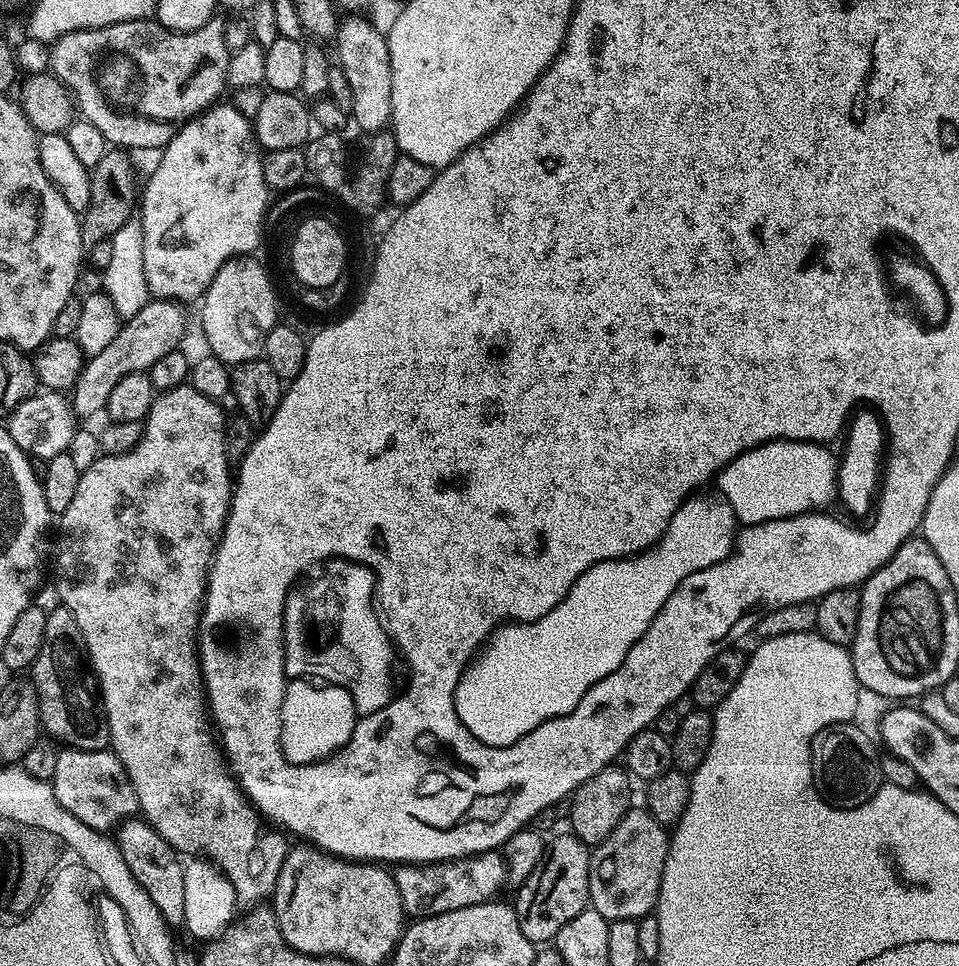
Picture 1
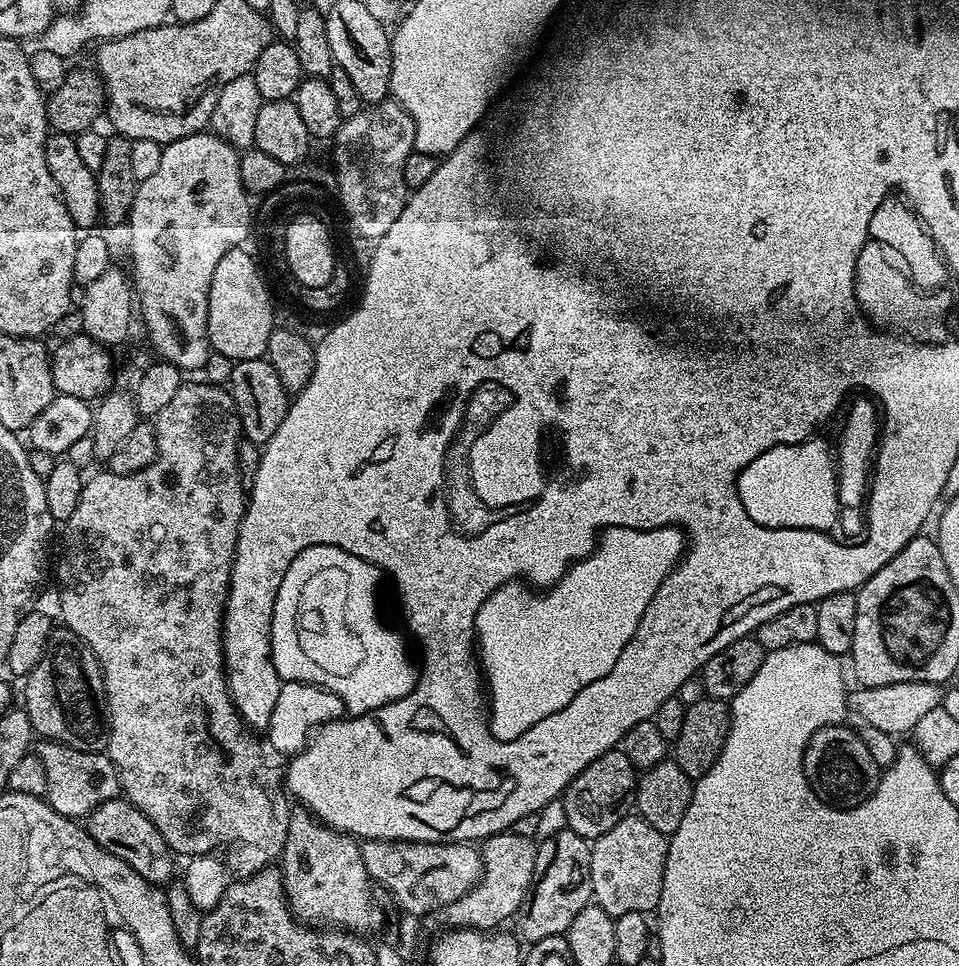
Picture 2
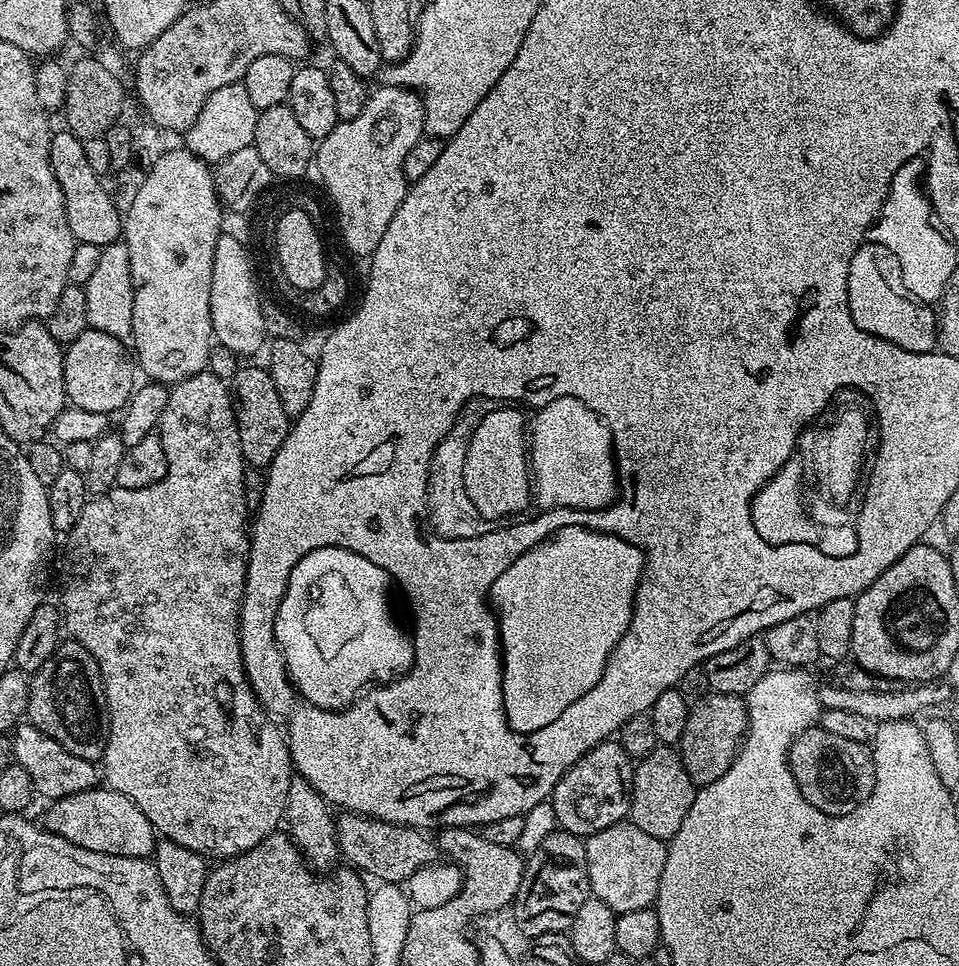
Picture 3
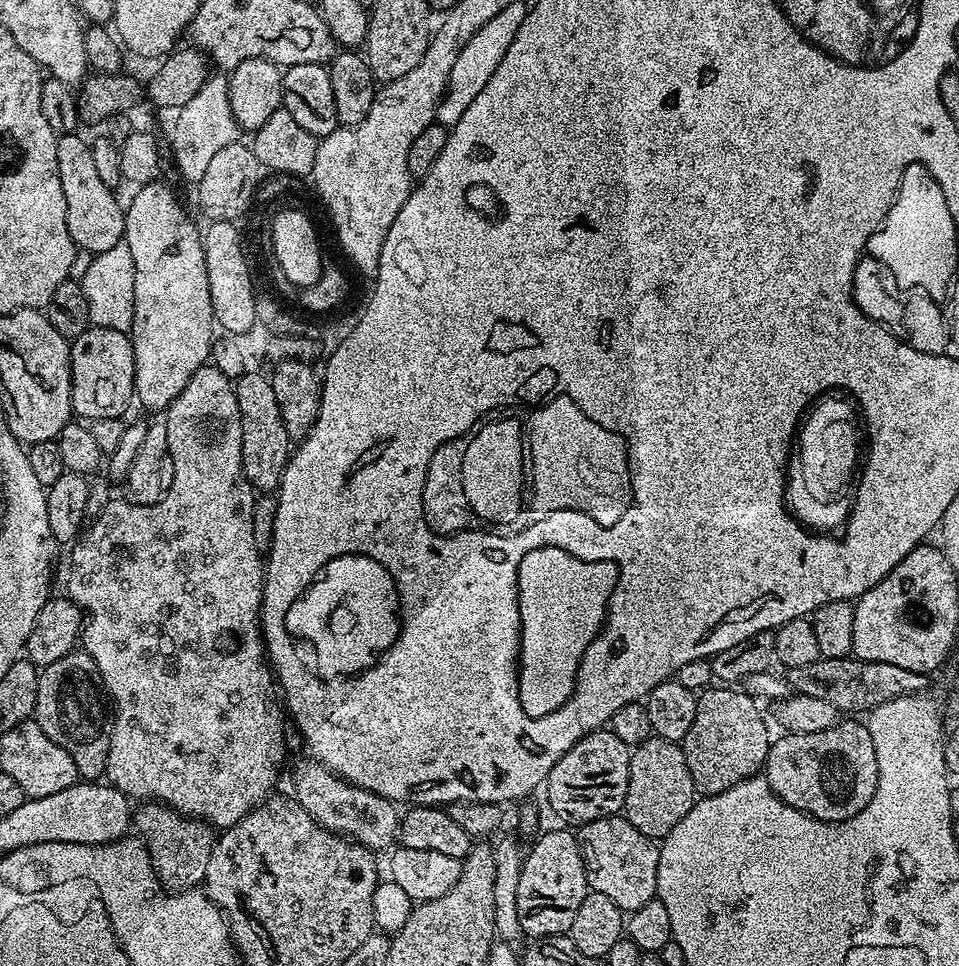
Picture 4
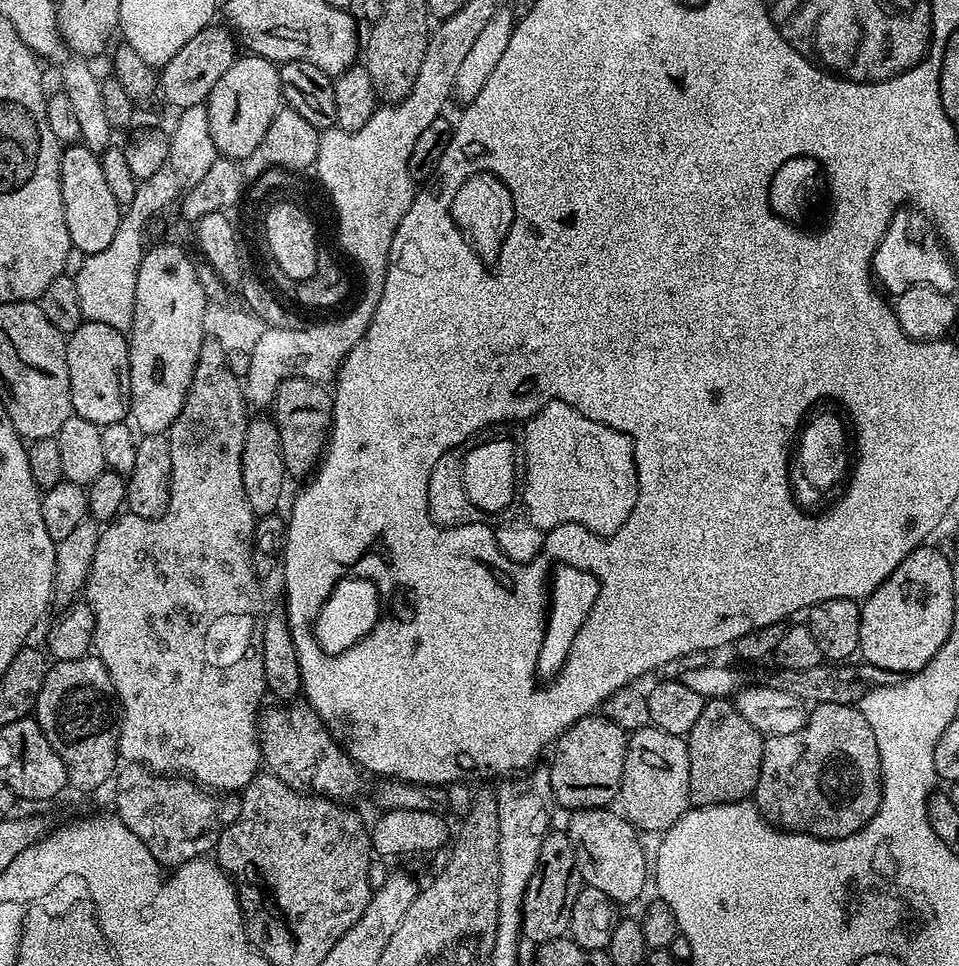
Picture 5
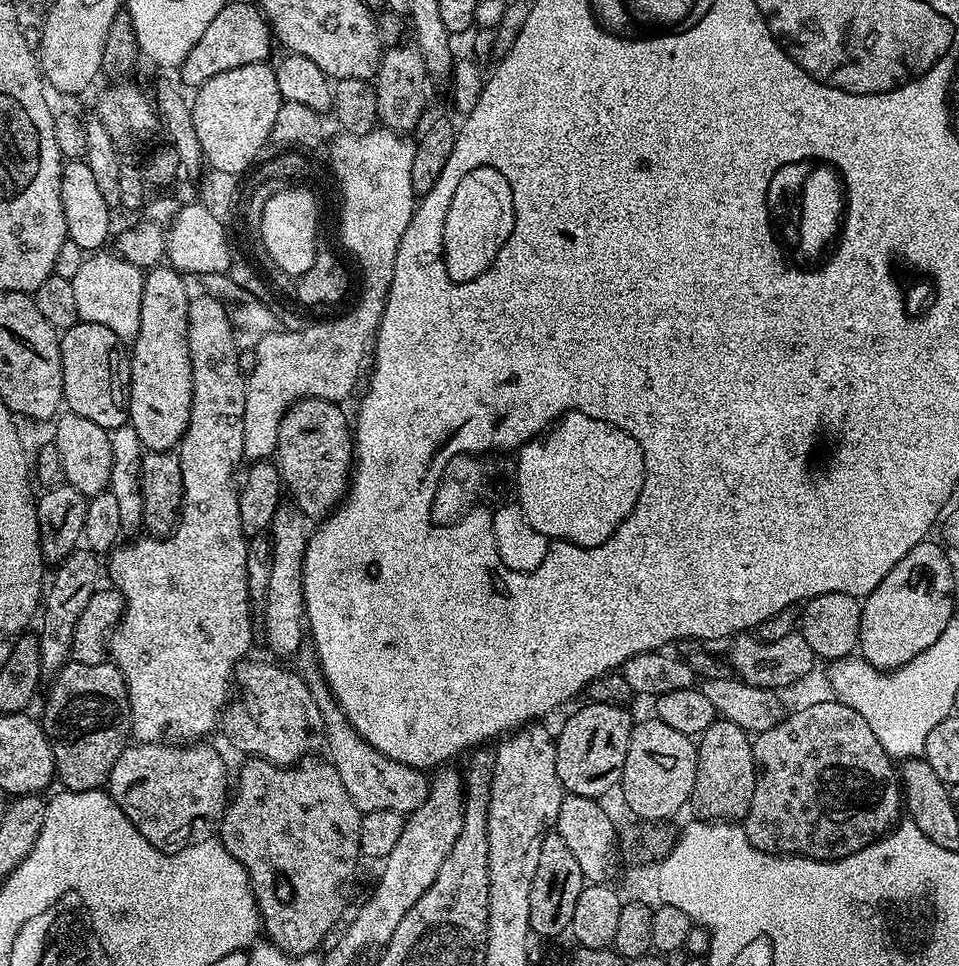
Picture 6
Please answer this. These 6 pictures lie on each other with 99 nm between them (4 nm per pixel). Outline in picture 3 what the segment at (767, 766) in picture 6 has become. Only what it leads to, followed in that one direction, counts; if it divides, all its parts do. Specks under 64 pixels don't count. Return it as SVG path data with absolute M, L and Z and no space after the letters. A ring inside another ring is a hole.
M819 726L807 728L796 736L788 748L788 765L794 782L798 782L798 790L802 790L802 798L806 798L810 806L818 806L818 810L831 816L850 814L854 806L862 806L862 802L870 798L876 785L876 760L872 756L871 747L862 741L850 741L839 735L830 734L829 730Z

